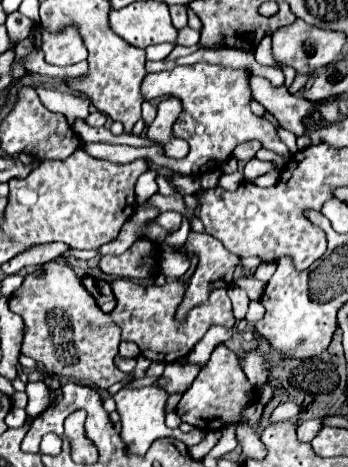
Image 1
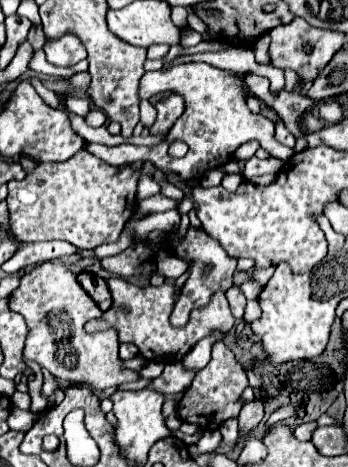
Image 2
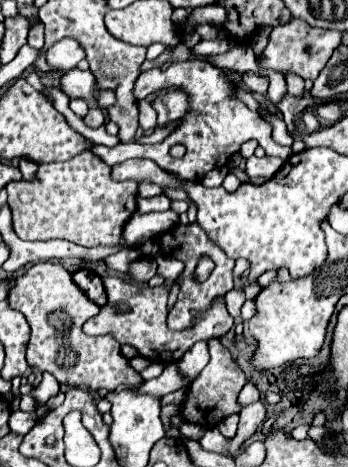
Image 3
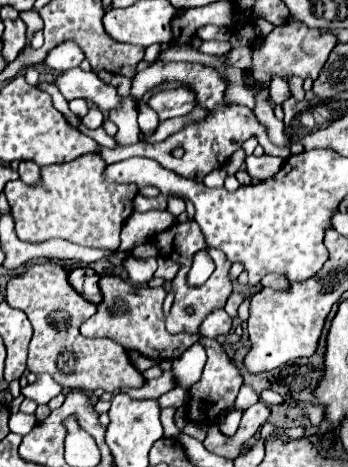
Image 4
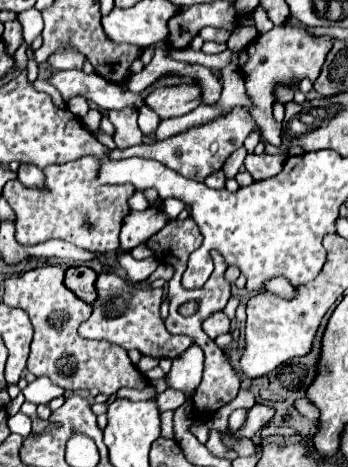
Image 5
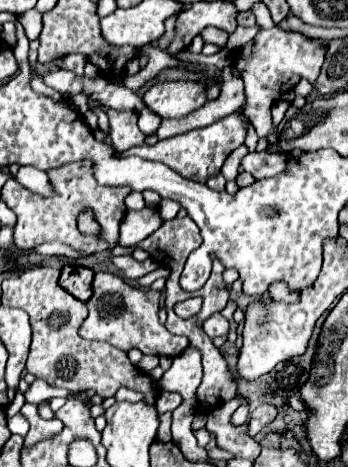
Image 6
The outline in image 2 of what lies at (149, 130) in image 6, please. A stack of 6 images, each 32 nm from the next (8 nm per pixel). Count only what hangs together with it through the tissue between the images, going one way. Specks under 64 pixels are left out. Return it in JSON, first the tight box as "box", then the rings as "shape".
{"box":[140,100,156,128],"shape":[[[142,100],[142,104],[140,104],[140,122],[144,124],[144,128],[150,128],[154,120],[156,120],[156,108],[148,100]]]}

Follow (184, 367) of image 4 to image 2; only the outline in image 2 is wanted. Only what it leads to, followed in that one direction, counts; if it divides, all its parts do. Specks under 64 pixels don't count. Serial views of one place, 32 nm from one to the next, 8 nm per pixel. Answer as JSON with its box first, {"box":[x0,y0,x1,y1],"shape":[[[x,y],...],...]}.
{"box":[182,330,228,370],"shape":[[[220,330],[210,332],[204,340],[200,340],[200,342],[188,352],[188,356],[184,356],[182,364],[184,364],[186,368],[190,368],[190,370],[200,370],[200,368],[204,368],[204,366],[208,364],[208,360],[210,360],[212,346],[214,346],[216,342],[224,340],[226,336],[228,336],[228,332],[220,332]]]}

